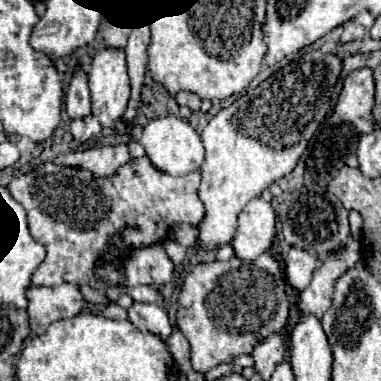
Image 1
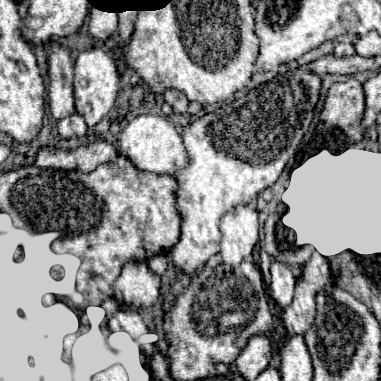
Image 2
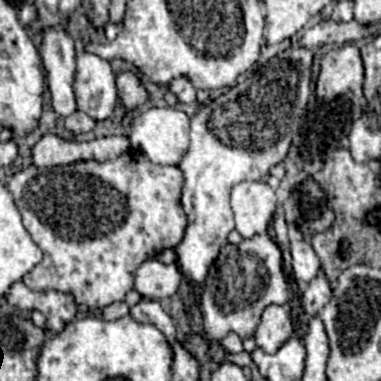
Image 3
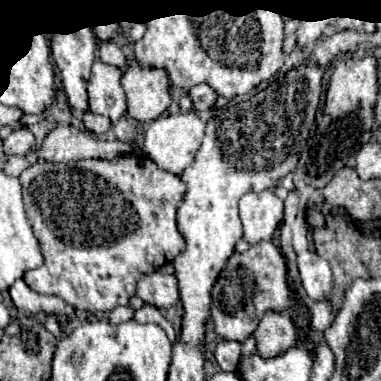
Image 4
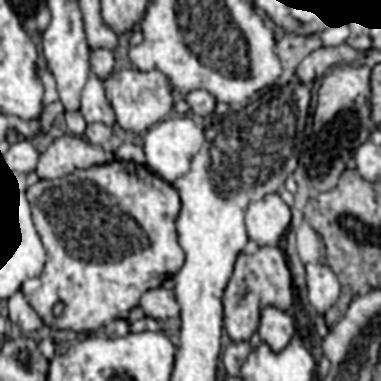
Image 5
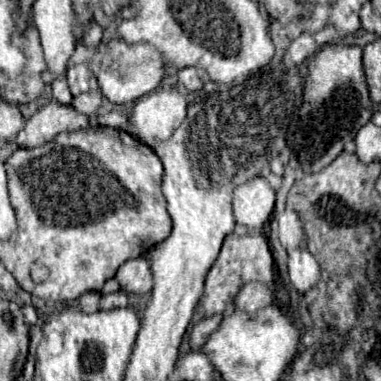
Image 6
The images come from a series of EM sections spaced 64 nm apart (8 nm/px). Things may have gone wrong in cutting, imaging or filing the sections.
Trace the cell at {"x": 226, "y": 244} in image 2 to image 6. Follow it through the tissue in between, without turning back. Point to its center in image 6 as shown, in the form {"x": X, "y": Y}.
{"x": 254, "y": 202}

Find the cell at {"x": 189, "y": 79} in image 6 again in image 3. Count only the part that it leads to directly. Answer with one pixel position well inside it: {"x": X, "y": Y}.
{"x": 181, "y": 88}

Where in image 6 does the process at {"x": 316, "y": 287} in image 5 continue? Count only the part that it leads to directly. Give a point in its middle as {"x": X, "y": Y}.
{"x": 303, "y": 269}

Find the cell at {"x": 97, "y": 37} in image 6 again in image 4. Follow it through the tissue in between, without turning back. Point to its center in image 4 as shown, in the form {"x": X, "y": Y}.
{"x": 110, "y": 55}

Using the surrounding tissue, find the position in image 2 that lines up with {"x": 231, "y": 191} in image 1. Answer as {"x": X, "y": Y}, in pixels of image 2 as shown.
{"x": 217, "y": 200}

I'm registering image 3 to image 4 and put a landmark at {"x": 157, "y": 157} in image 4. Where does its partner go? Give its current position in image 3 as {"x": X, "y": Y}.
{"x": 148, "y": 147}

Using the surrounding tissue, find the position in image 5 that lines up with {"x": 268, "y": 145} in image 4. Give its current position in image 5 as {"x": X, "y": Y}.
{"x": 266, "y": 152}

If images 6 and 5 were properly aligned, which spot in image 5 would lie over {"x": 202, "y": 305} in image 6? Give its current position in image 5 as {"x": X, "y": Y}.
{"x": 228, "y": 328}

